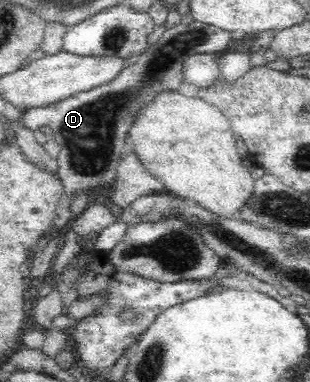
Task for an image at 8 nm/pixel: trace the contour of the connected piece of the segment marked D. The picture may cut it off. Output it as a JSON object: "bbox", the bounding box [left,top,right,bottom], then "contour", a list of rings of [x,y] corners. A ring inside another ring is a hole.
{"bbox":[19,20,236,280],"contour":[[[194,20],[191,24],[178,22],[165,30],[156,43],[148,46],[114,80],[60,99],[54,106],[30,108],[20,114],[19,122],[24,127],[35,131],[42,126],[48,126],[53,131],[54,140],[61,146],[56,160],[57,175],[64,183],[63,196],[52,220],[52,236],[44,250],[35,253],[29,279],[39,280],[50,271],[50,261],[57,256],[61,247],[60,230],[69,227],[74,216],[72,199],[81,192],[111,183],[115,179],[118,163],[127,150],[125,134],[138,110],[144,104],[148,104],[160,89],[179,88],[182,80],[182,62],[189,56],[227,50],[235,44],[236,36],[236,32],[202,21]]]}

